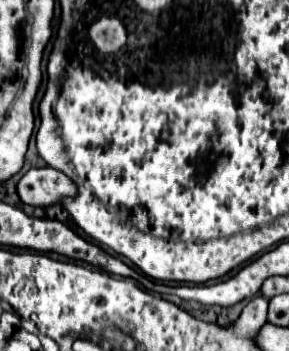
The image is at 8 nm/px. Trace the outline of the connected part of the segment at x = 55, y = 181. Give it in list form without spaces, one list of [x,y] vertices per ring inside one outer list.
[[[30,168],[18,182],[16,186],[18,196],[24,204],[32,204],[32,206],[50,206],[60,202],[62,196],[74,196],[76,194],[76,186],[72,184],[72,180],[54,170],[54,168]]]

